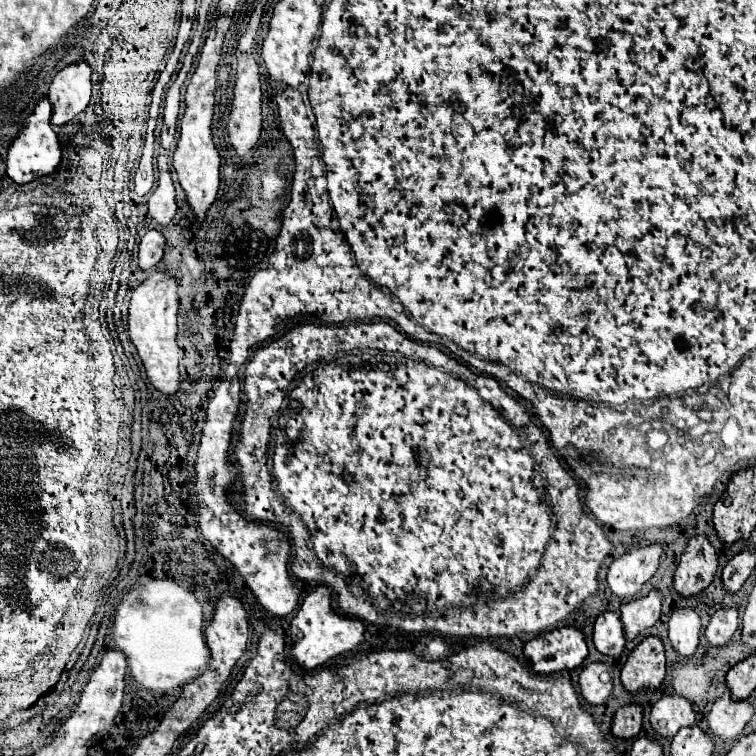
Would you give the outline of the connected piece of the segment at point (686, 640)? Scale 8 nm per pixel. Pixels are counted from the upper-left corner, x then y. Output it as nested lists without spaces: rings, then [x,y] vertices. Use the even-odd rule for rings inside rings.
[[[675,609],[669,615],[669,641],[673,649],[683,657],[693,655],[701,627],[701,617],[693,609]]]

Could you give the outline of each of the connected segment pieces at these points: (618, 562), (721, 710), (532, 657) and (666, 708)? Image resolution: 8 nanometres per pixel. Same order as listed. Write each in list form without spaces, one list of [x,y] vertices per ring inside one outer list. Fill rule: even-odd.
[[[649,545],[641,549],[633,549],[619,559],[615,559],[609,567],[607,581],[615,595],[619,597],[635,597],[641,587],[655,575],[659,567],[661,545]]]
[[[725,691],[713,703],[713,707],[707,715],[707,723],[715,737],[729,741],[729,739],[739,737],[743,727],[751,721],[753,713],[755,713],[755,709],[749,699],[735,701],[735,699],[731,699],[731,691]]]
[[[575,627],[547,631],[525,645],[525,657],[535,673],[555,673],[575,669],[587,657],[585,635]]]
[[[679,695],[661,697],[651,709],[651,727],[657,735],[673,739],[681,727],[695,725],[693,703]]]

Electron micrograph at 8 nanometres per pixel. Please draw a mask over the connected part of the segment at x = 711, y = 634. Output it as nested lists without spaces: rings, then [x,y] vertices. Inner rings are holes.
[[[735,607],[731,609],[719,609],[715,611],[715,615],[711,617],[707,629],[705,629],[705,637],[711,645],[715,647],[721,647],[725,645],[731,635],[737,631],[737,625],[739,625],[739,611]]]

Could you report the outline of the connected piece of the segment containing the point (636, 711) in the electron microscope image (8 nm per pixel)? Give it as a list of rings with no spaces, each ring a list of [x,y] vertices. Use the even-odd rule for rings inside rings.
[[[631,703],[615,713],[611,733],[621,739],[633,739],[639,735],[641,725],[643,725],[643,707],[639,703]]]

